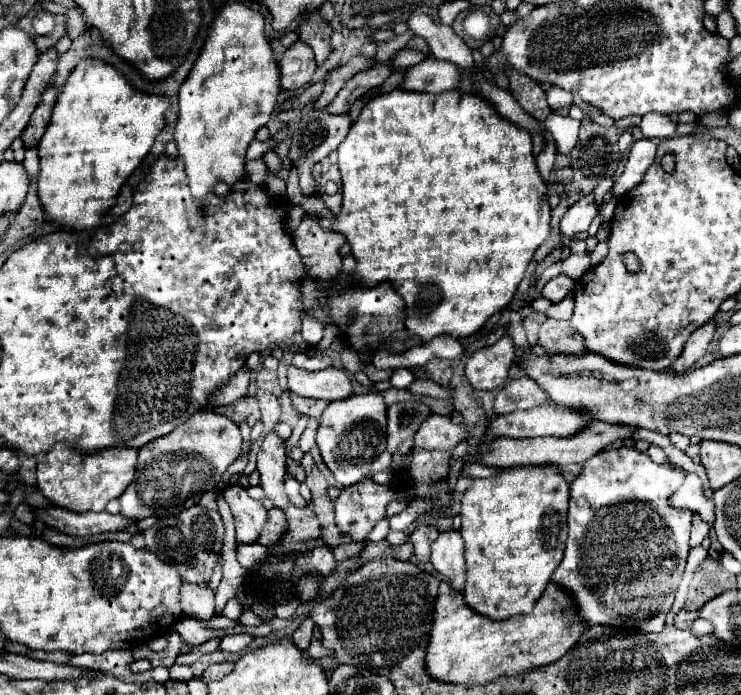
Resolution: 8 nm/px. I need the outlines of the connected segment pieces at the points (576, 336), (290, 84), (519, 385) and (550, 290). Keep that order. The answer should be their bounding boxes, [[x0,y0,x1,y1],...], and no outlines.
[[538,319,584,355],[280,41,316,91],[496,377,548,415],[542,275,574,303]]

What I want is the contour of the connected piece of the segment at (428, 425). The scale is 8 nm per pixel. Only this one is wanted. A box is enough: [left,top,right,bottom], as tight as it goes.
[414,415,468,451]

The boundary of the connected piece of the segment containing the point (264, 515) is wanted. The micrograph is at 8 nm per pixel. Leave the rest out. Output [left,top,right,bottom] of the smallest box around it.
[224,487,268,543]

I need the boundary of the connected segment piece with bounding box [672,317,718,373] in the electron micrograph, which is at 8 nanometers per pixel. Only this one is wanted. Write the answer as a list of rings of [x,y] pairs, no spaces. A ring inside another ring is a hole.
[[[712,317],[710,321],[706,321],[706,325],[702,325],[698,331],[694,331],[686,345],[684,345],[684,351],[680,355],[680,359],[672,365],[672,369],[676,369],[676,373],[682,373],[686,371],[690,365],[694,365],[710,347],[712,339],[714,339],[714,333],[716,333],[716,317]]]

